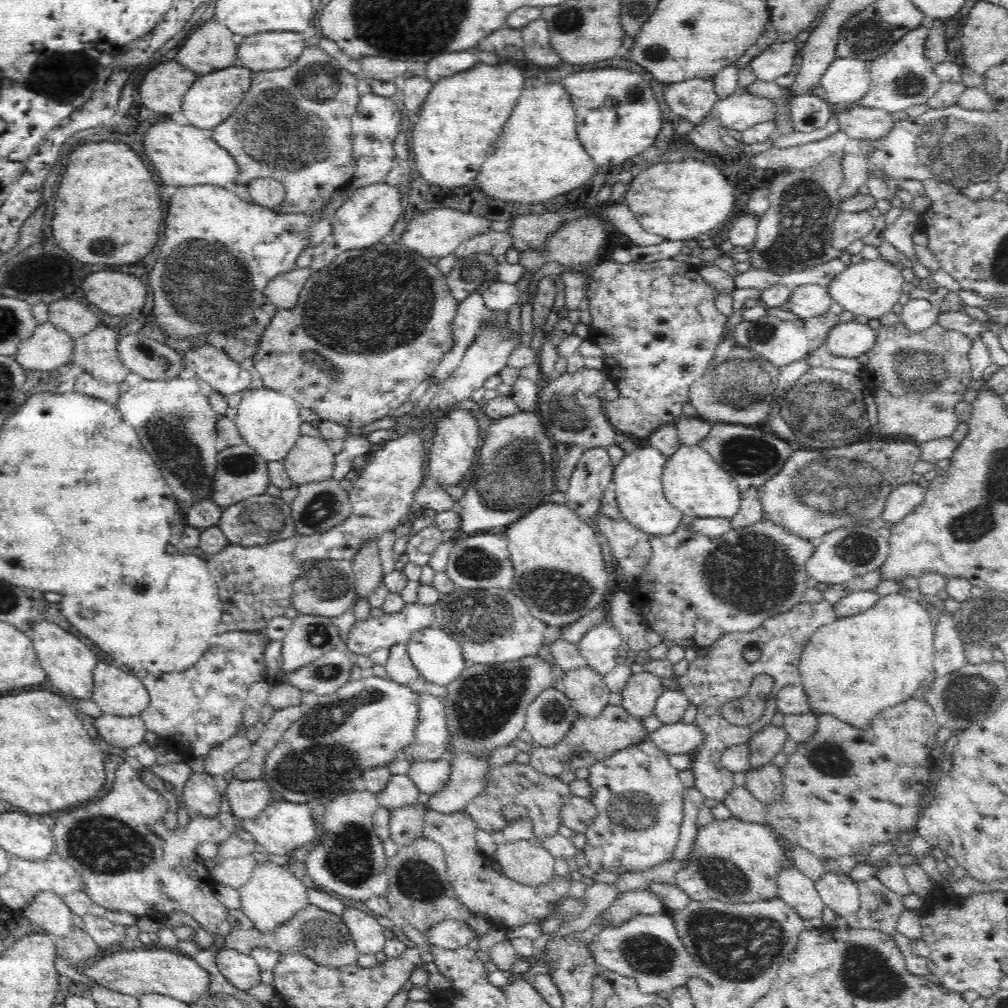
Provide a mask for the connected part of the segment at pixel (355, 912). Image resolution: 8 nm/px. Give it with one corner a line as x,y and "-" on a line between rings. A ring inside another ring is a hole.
348,904
348,908
341,914
342,920
348,927
355,948
359,954
380,954
386,944
383,927
376,916
372,917

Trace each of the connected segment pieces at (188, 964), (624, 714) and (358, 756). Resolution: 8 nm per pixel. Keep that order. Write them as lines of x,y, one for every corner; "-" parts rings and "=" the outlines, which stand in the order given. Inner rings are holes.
152,947
148,950
121,948
120,952
116,952
113,956
106,956
88,963
84,975
91,981
114,992
130,996
164,994
190,1005
196,1003
204,992
208,992
208,986
210,986
210,975
196,963
194,958
166,948
163,950
=
606,705
596,717
578,717
564,736
564,740
556,746
534,746
529,753
529,765
542,774
556,775
561,772
575,772
581,768
590,768
597,762
611,757
616,751
636,746
646,739
647,734
642,720
633,717
622,705
=
372,675
360,680
351,679
332,694
319,697
312,710
308,710
282,735
280,742
265,758
265,779
271,785
276,801
308,802
328,794
349,792
359,785
356,780
365,770
388,766
414,742
418,720
418,693
415,686
404,686
392,679

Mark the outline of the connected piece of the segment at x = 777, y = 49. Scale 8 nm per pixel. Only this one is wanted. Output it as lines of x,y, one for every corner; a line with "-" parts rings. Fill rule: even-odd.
777,41
769,50
757,55
750,65
757,78
766,82
774,81
778,76
793,73
798,64
800,46
797,42

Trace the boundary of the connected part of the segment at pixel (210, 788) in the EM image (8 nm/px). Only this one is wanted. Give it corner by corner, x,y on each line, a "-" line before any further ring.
192,772
179,793
190,817
213,817
220,812
220,792
211,774

